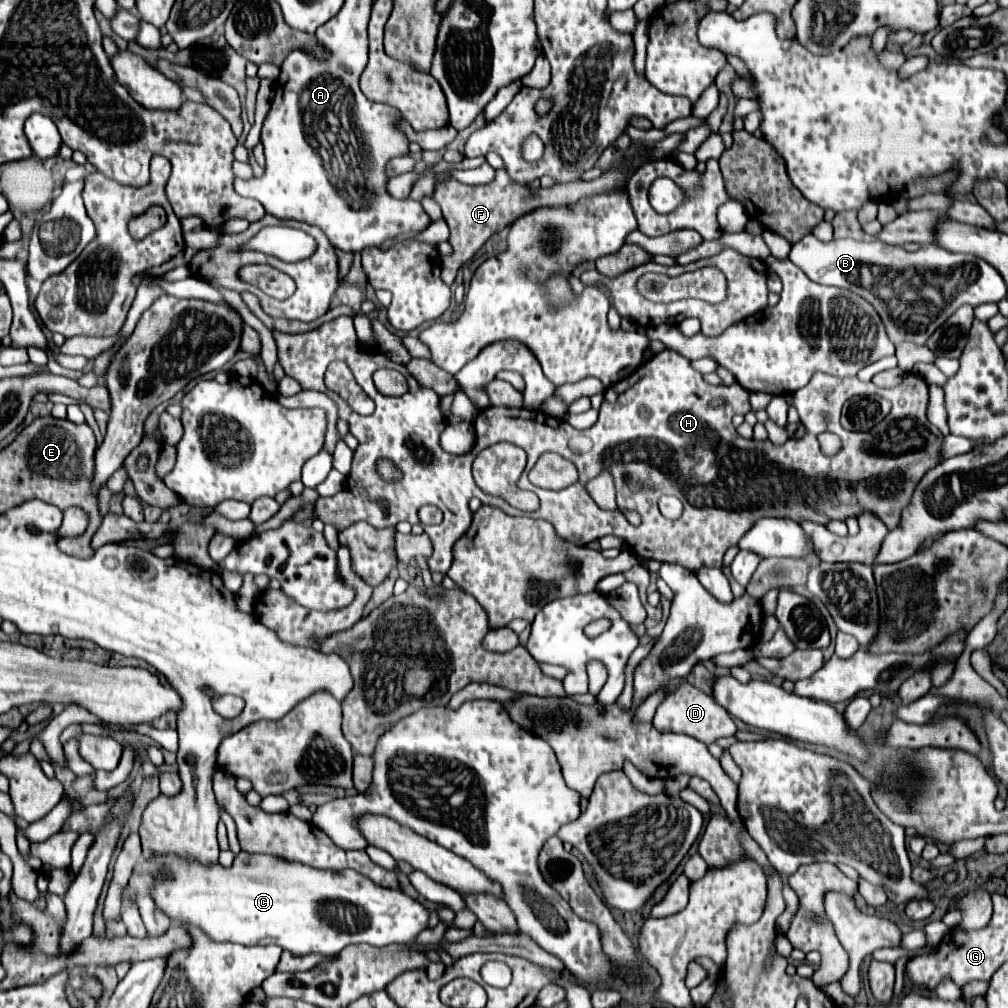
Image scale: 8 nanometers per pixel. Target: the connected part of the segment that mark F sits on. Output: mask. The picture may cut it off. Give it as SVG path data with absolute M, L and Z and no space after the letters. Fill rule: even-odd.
M616 168L592 182L580 182L580 180L578 182L554 182L554 186L550 186L550 188L536 188L536 190L532 190L530 186L524 186L524 184L516 184L508 176L506 170L496 170L494 182L484 184L484 186L466 186L456 180L436 182L432 198L442 208L444 220L448 222L448 226L452 230L450 244L454 248L452 256L442 258L442 280L448 286L452 286L460 266L464 262L468 262L494 232L502 230L504 226L510 226L520 214L526 214L528 210L536 210L540 206L564 206L564 202L576 202L576 198L584 198L584 196L590 196L596 192L606 192L606 190L618 186L630 174L632 174L632 168L624 170L624 172L620 172Z

